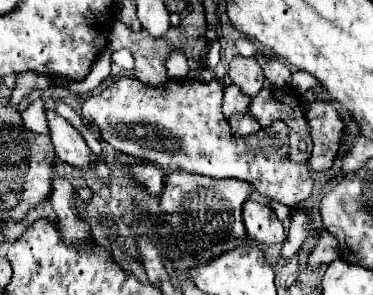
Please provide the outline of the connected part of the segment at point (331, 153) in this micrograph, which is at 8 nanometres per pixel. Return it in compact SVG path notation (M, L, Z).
M315 101L307 105L305 119L313 137L313 153L307 165L313 171L327 171L333 167L339 153L339 135L345 129L345 121L329 101Z

